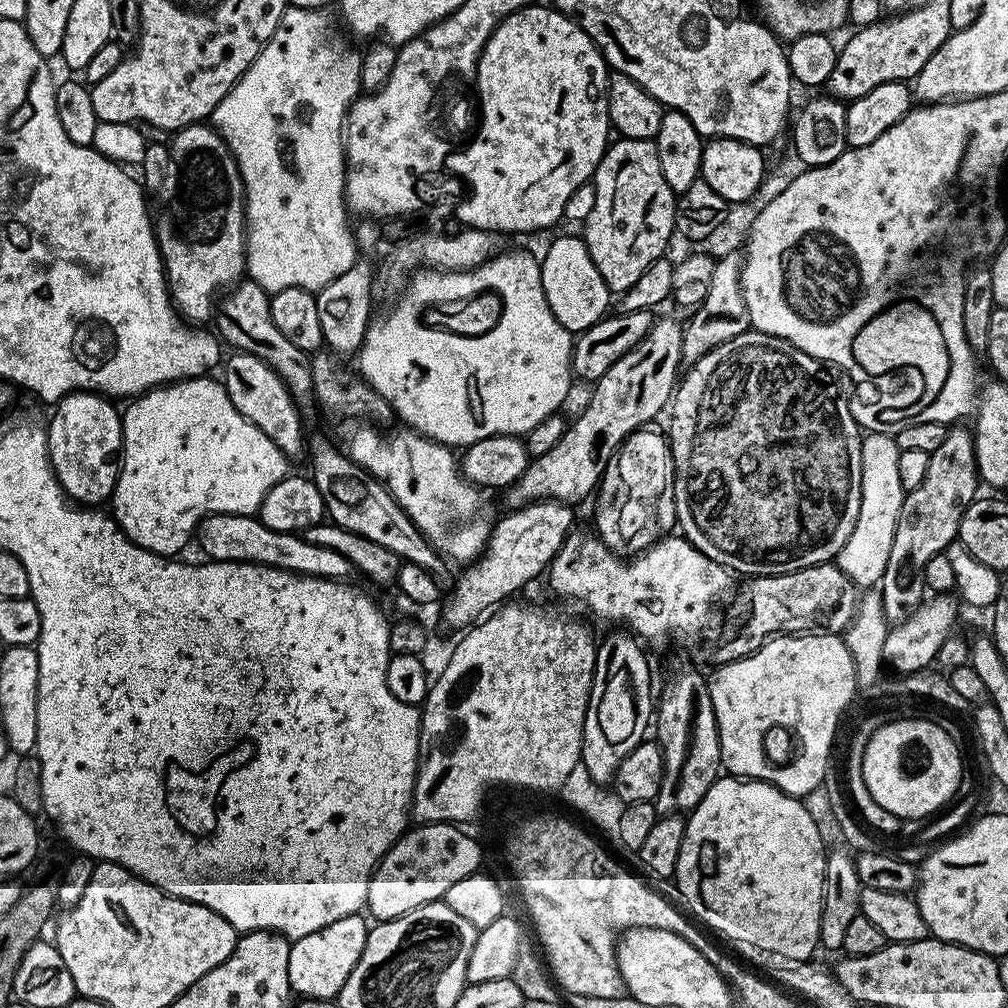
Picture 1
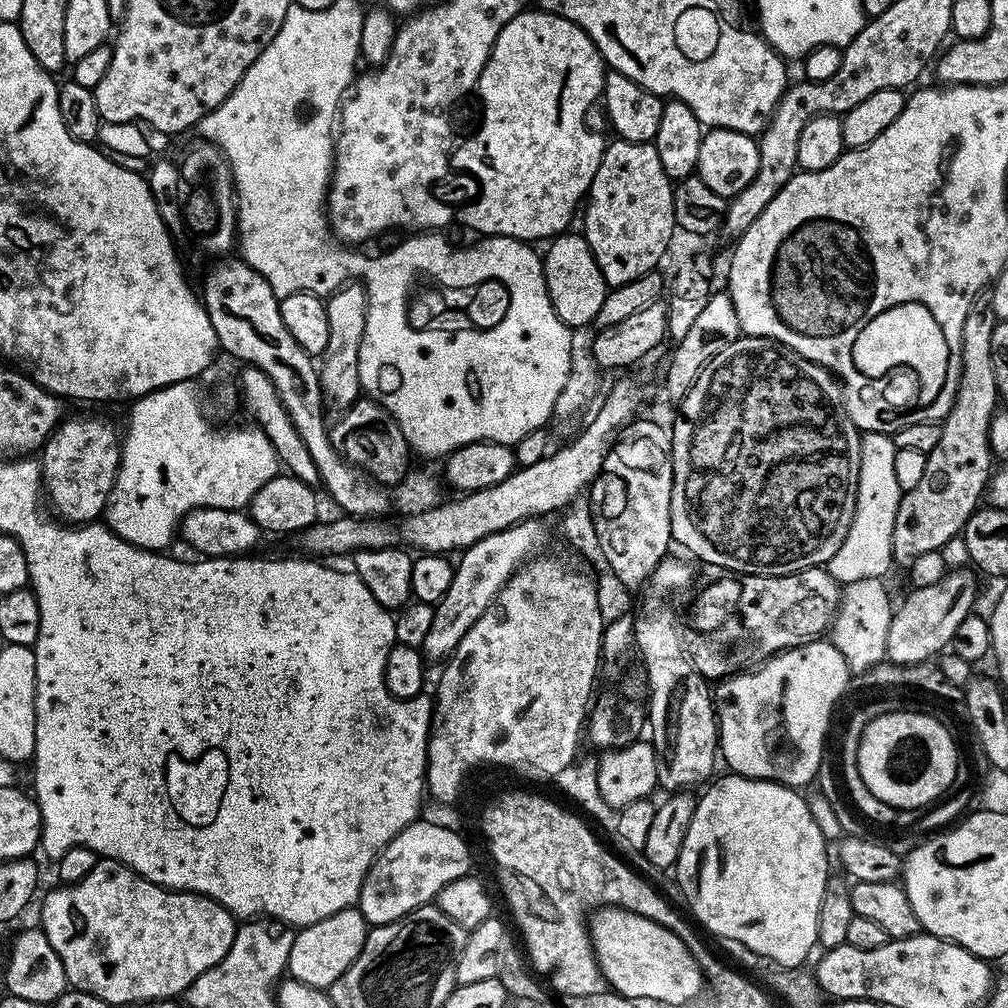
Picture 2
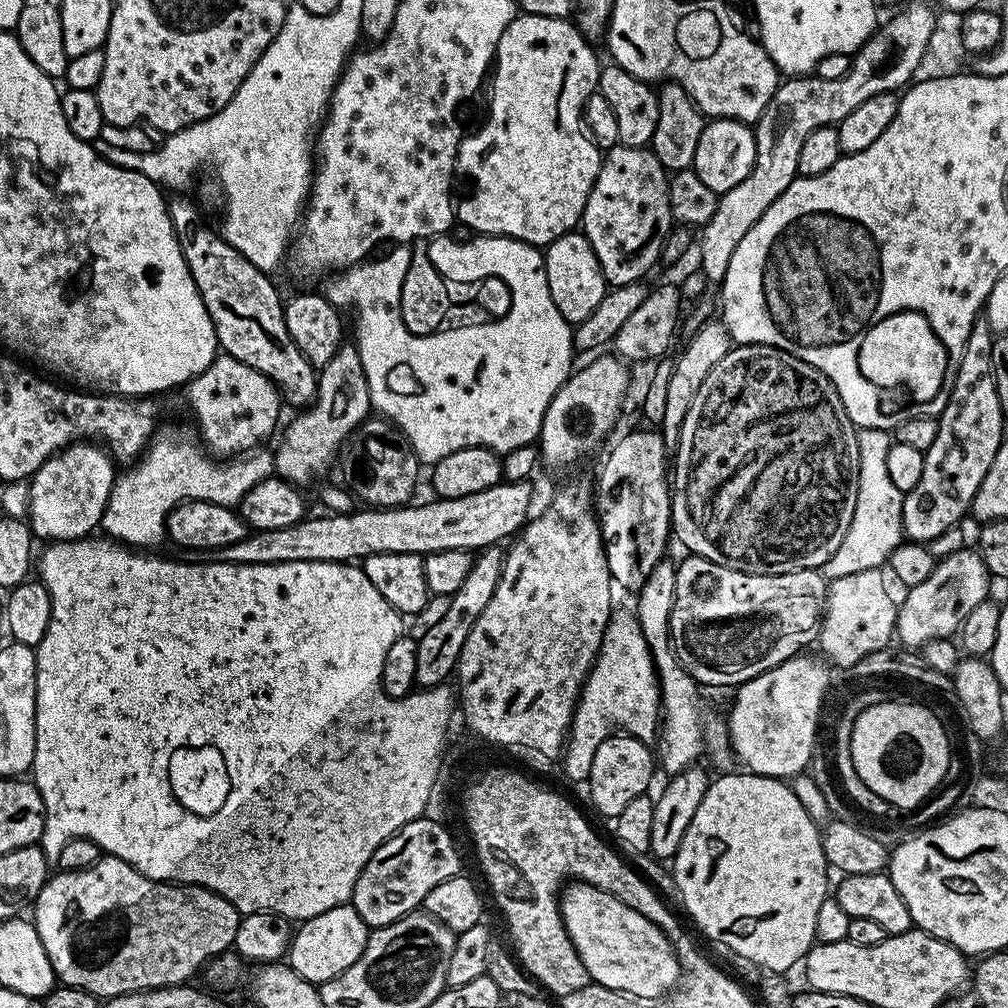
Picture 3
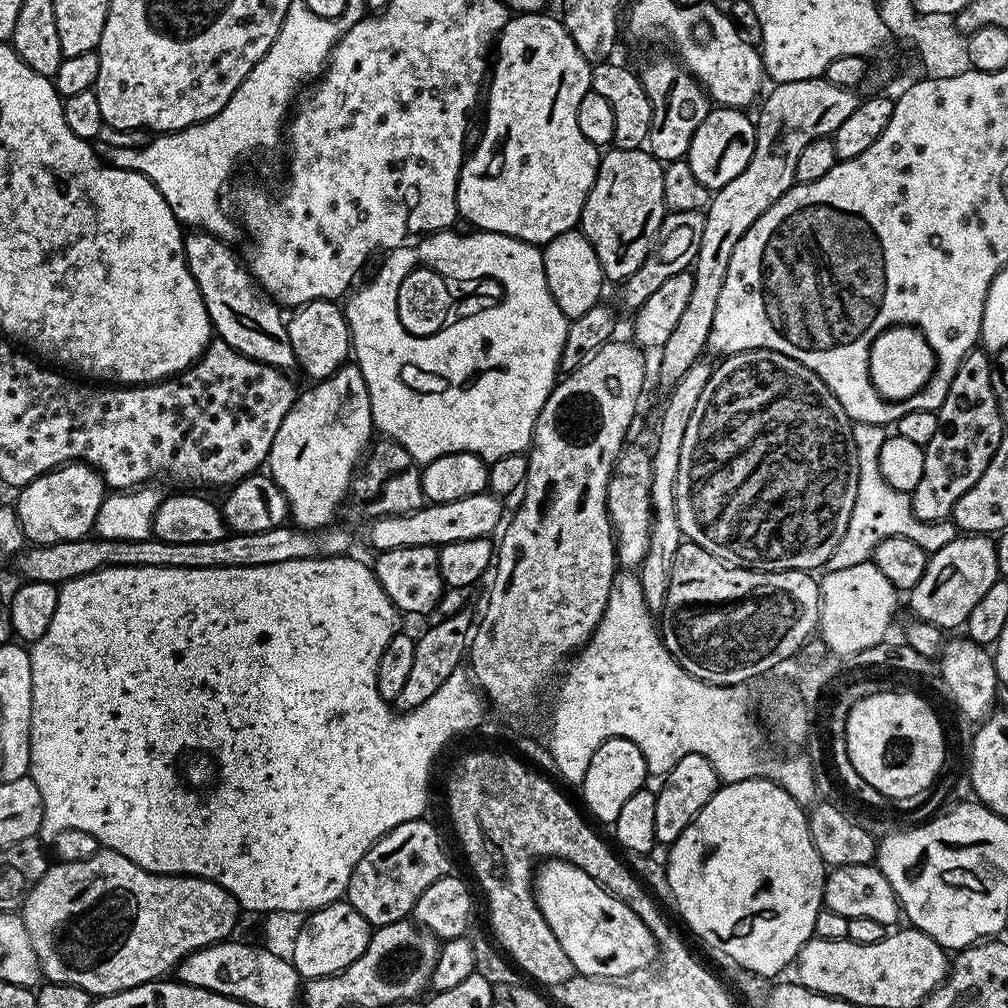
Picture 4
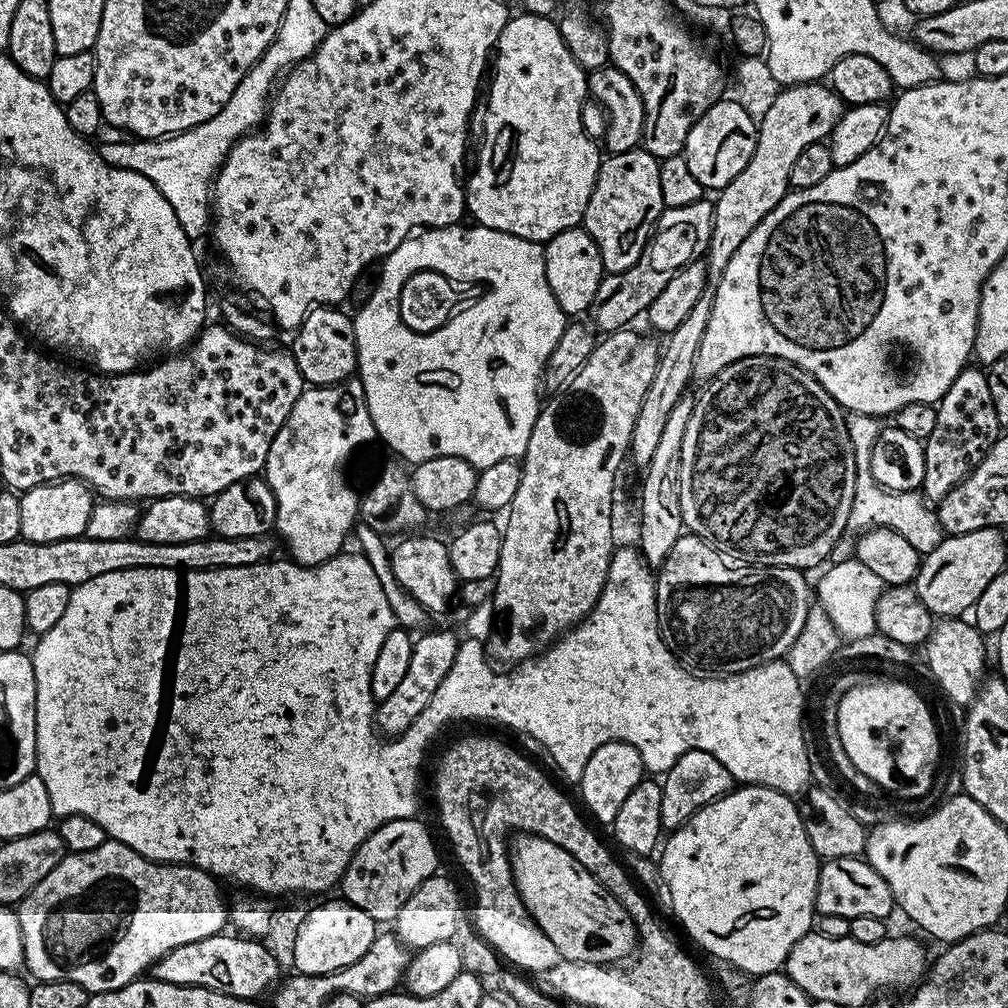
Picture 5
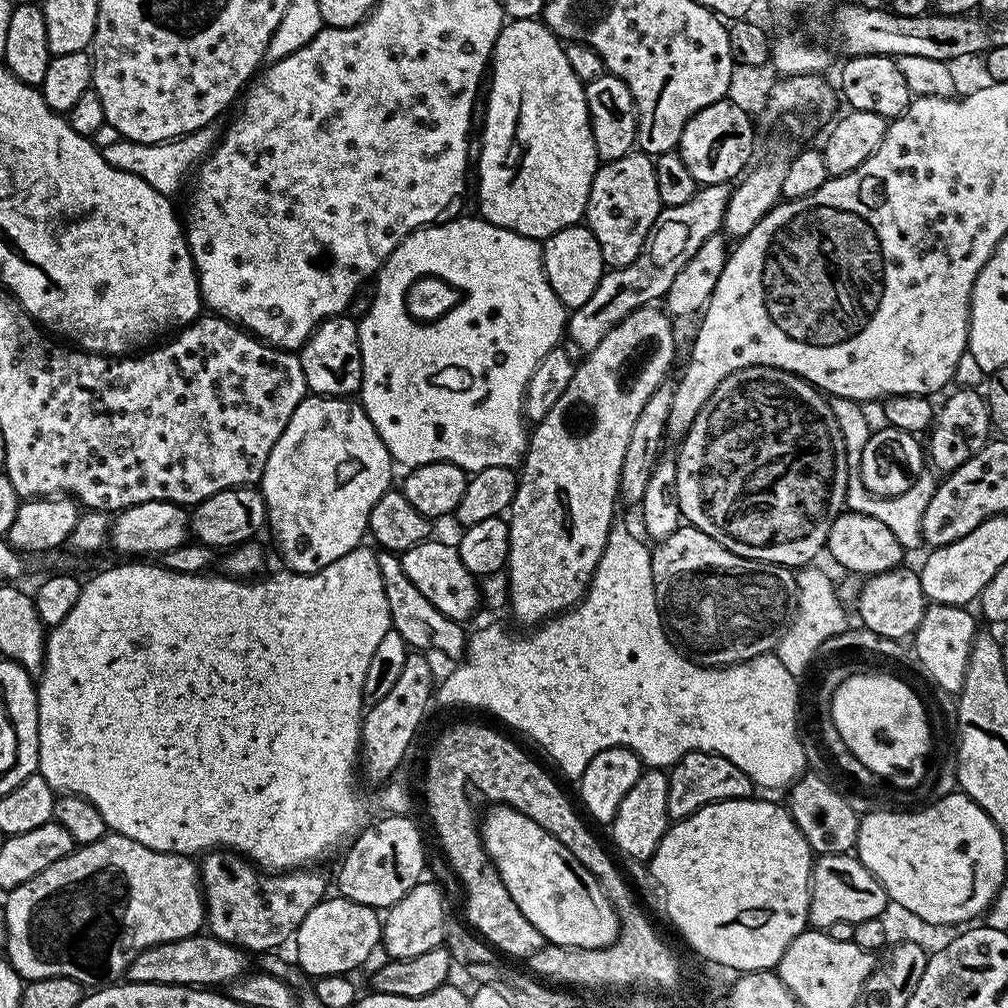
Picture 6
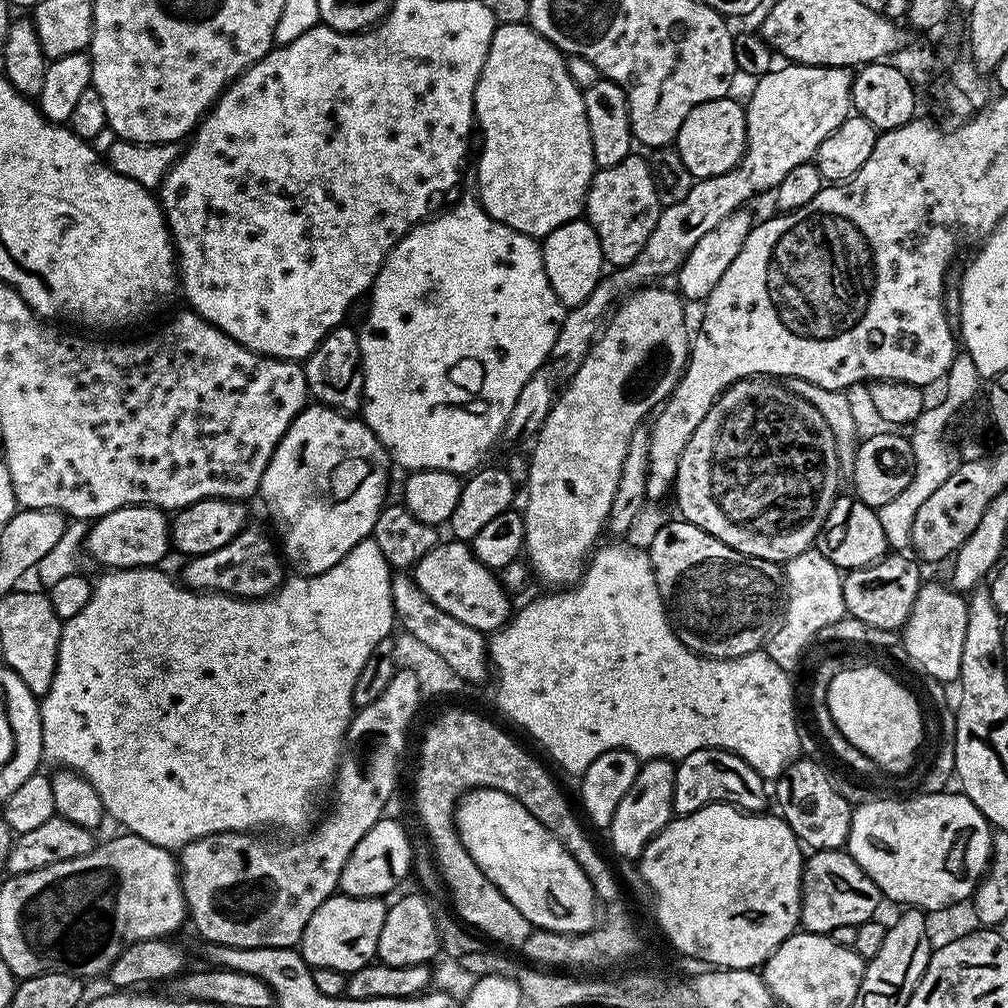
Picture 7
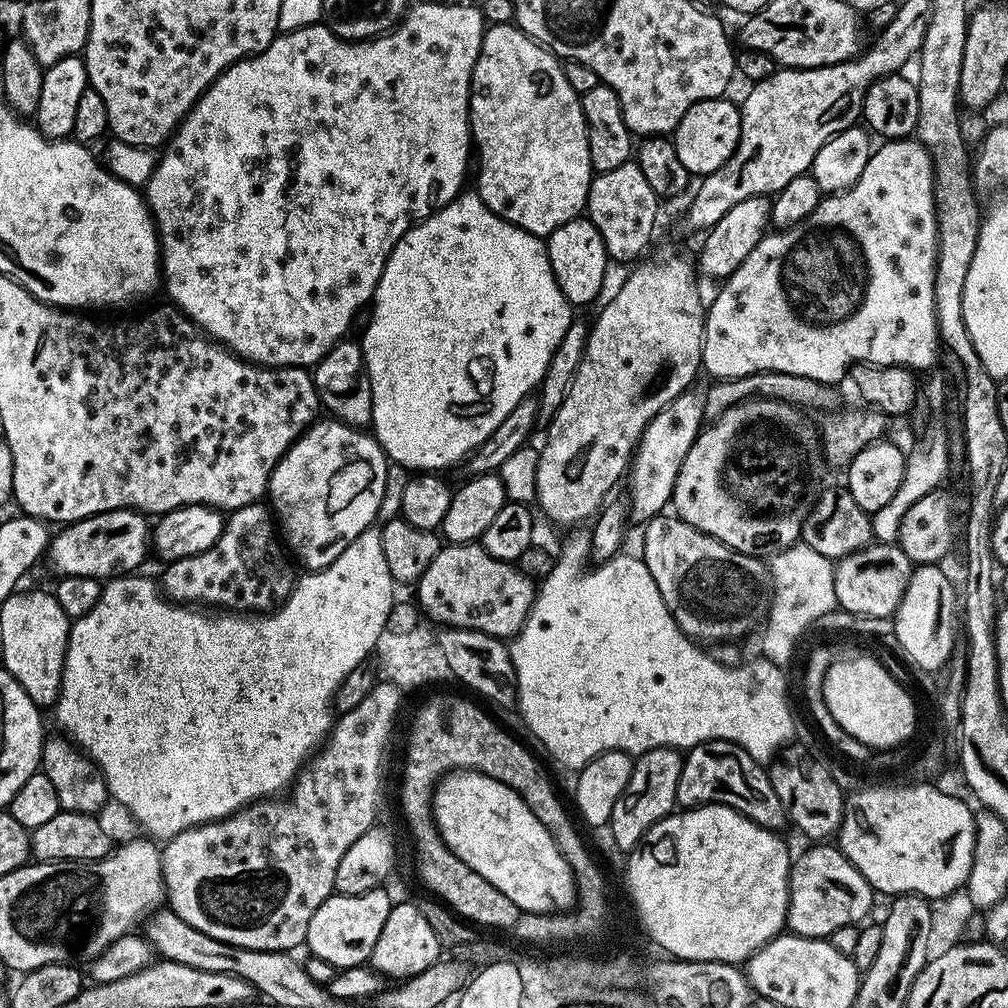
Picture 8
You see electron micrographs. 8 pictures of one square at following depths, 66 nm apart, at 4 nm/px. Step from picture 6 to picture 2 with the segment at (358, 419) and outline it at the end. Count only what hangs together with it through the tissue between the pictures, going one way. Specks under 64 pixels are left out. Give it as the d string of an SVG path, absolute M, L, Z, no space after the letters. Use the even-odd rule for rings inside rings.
M349 282L332 293L326 300L326 322L330 322L330 342L319 361L320 384L323 397L336 410L350 407L361 399L360 375L358 374L358 354L364 341L366 314L368 313L368 292L363 283Z

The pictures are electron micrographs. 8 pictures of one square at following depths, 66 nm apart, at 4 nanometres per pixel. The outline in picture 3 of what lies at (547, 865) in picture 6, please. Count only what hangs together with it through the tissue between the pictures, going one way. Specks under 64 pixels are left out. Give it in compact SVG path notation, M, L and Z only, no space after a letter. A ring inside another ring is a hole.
M583 882L569 883L559 893L558 901L565 929L577 954L581 956L582 966L588 971L591 983L601 984L610 990L629 992L630 995L640 996L643 999L667 996L681 983L680 960L676 957L672 943L657 924L650 922L650 918L638 914L638 910L626 906L626 902L614 898L614 894Z

